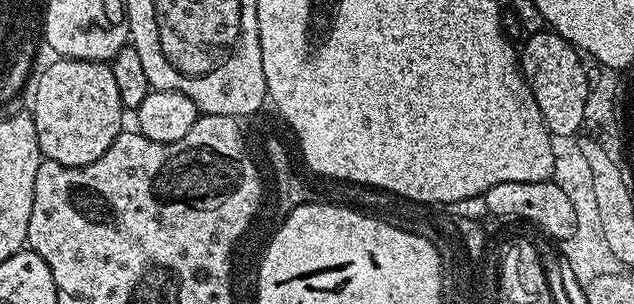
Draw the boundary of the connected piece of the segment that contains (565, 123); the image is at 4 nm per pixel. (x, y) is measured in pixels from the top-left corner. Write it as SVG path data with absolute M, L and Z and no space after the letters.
M546 30L532 33L520 45L519 59L521 72L525 75L525 81L529 83L535 102L539 102L539 110L550 133L576 137L581 132L581 123L587 120L585 107L589 92L582 53L557 32Z

